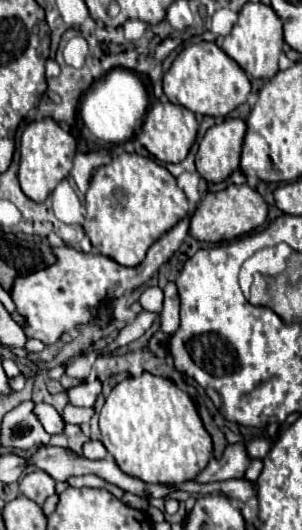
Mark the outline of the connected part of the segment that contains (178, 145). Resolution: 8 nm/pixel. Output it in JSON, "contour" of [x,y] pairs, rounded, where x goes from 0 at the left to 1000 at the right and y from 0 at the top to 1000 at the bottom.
{"contour":[[[520,194],[493,206],[480,228],[474,228],[474,240],[467,240],[467,251],[454,255],[460,270],[526,304],[540,308],[599,308],[632,274],[646,270],[646,258],[652,258],[652,225],[646,225],[646,213],[626,209],[619,202],[599,202],[599,198],[573,198],[573,194]]]}

